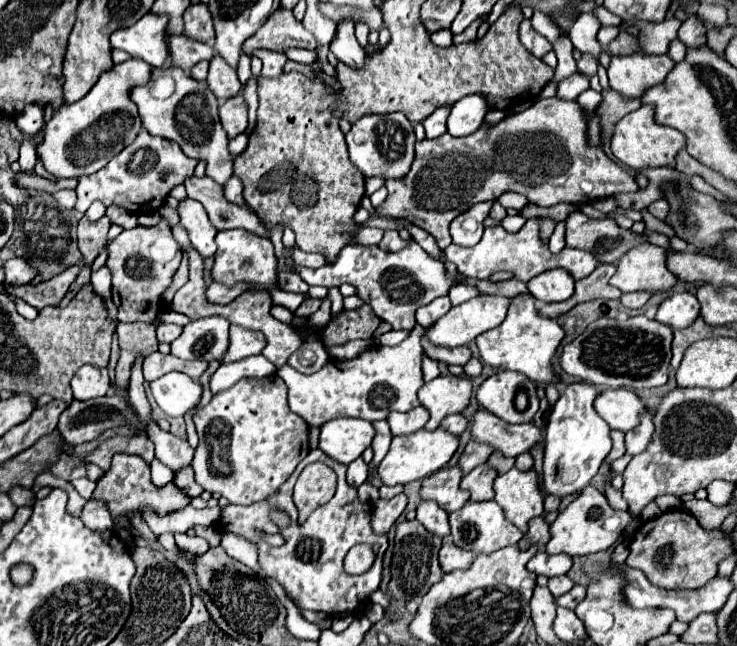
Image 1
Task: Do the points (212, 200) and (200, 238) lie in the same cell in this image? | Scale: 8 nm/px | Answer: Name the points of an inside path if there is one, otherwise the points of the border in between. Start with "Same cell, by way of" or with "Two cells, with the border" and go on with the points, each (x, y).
Two cells, with the border (188, 198), (195, 199), (204, 206), (208, 219), (218, 230)

